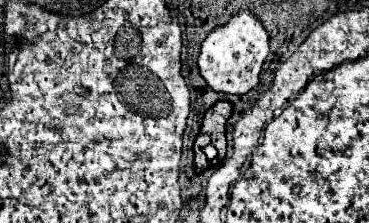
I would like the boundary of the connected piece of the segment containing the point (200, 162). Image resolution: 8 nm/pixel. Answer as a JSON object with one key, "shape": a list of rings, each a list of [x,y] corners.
{"shape":[[[218,101],[212,109],[206,111],[202,127],[200,127],[200,135],[196,137],[196,143],[194,143],[194,169],[196,169],[196,173],[202,173],[210,165],[206,161],[206,155],[202,153],[204,145],[212,143],[218,149],[218,159],[226,157],[224,127],[226,127],[230,113],[232,113],[232,105],[228,101]]]}

